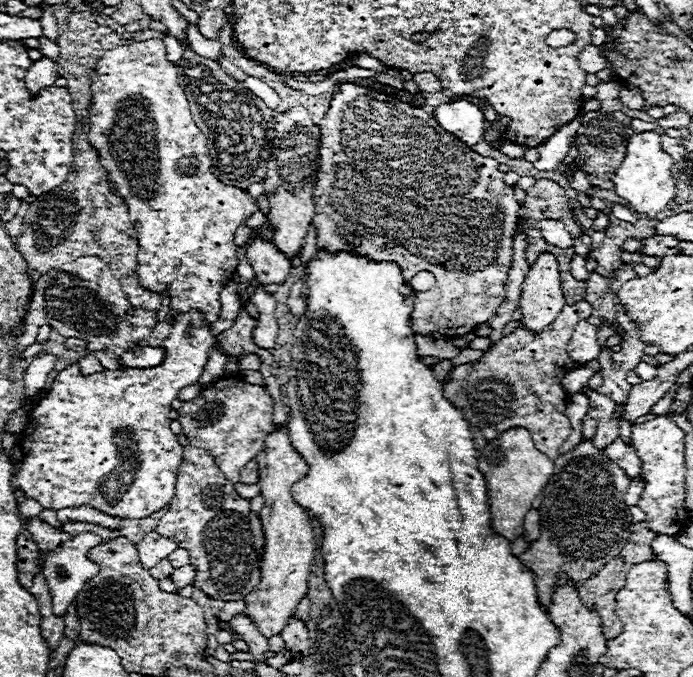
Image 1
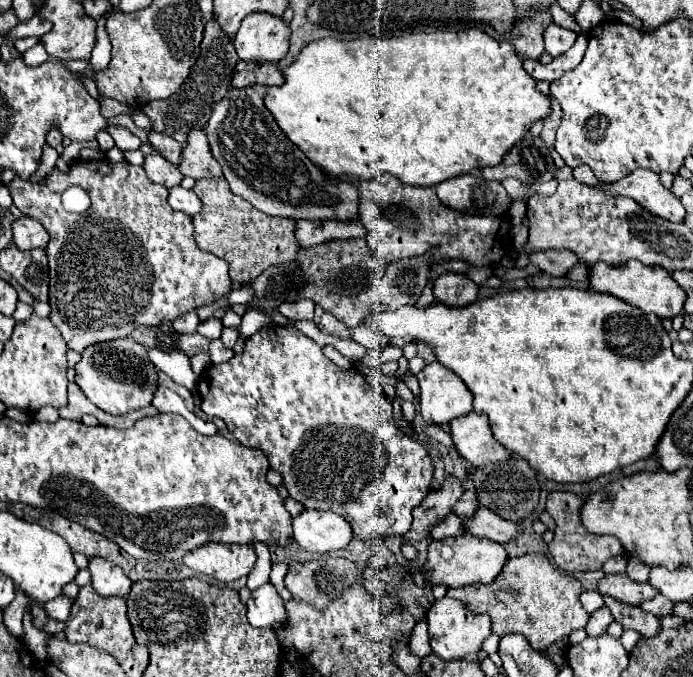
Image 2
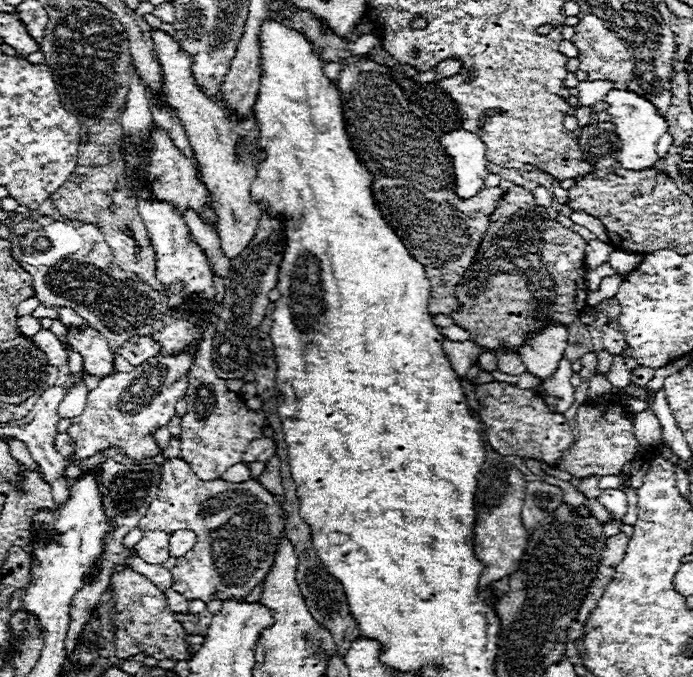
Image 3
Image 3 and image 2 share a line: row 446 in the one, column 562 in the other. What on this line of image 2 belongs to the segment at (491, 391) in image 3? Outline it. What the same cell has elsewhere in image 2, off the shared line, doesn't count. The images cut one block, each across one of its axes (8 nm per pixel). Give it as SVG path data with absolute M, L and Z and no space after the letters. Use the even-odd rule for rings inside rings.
M552 492L552 494L548 494L546 512L556 520L554 540L548 544L548 550L550 550L550 556L554 558L556 566L562 568L564 572L600 570L602 564L608 558L624 552L622 544L614 536L594 536L594 534L586 532L586 528L580 522L582 504L584 504L584 496L576 496L572 492Z

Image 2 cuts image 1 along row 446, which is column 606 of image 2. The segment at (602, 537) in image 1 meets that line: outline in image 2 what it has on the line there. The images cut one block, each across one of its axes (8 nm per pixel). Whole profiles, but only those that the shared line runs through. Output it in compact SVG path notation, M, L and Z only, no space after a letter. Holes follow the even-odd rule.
M606 574L598 580L598 592L602 596L612 596L630 606L638 606L644 600L652 600L658 592L650 584L634 582L626 574Z

